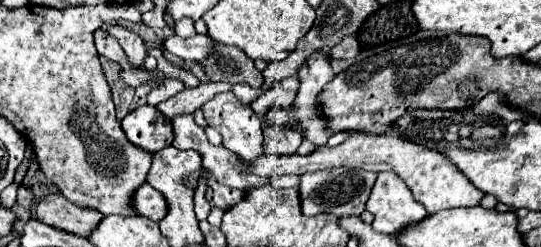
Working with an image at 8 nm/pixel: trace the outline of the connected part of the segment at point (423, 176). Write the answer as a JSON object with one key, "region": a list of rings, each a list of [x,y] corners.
{"region":[[[350,132],[350,136],[340,146],[318,148],[308,156],[300,156],[300,154],[268,156],[266,154],[250,162],[248,172],[274,178],[282,174],[304,174],[304,172],[316,172],[316,170],[334,168],[334,166],[352,166],[352,168],[362,168],[362,170],[372,170],[372,172],[394,172],[412,190],[414,200],[424,204],[424,208],[430,214],[448,210],[448,208],[458,208],[458,206],[476,206],[480,198],[484,196],[484,192],[478,190],[466,176],[462,176],[462,172],[458,172],[456,166],[448,158],[444,158],[442,154],[434,150],[426,150],[414,142],[408,142],[396,136],[394,132],[388,132],[388,134]]]}

